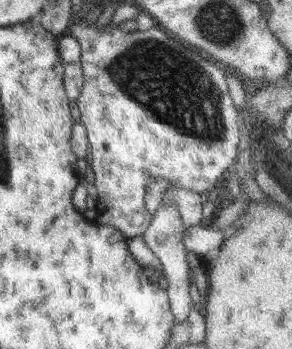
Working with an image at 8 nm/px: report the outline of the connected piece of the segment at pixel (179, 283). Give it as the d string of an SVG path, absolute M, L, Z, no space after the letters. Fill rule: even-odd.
M163 204L160 209L153 214L148 230L142 234L145 244L153 251L153 254L162 264L162 274L168 279L167 292L170 300L171 312L175 315L174 320L183 322L187 320L191 312L193 300L189 295L189 285L192 280L192 272L187 263L187 249L183 244L184 230L186 226L182 223L181 215L174 204Z

